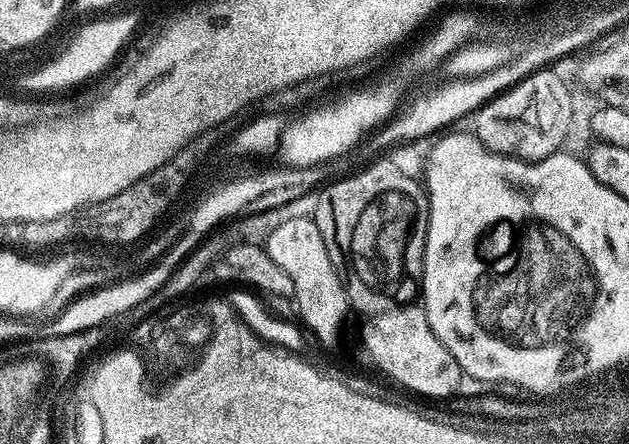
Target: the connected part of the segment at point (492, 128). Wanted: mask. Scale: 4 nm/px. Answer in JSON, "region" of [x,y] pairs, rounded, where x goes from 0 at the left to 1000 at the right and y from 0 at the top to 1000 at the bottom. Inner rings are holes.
{"region":[[[855,155],[817,189],[808,205],[773,227],[758,248],[752,266],[755,268],[752,293],[774,331],[785,342],[800,342],[819,349],[830,360],[851,365],[879,351],[900,327],[897,320],[905,306],[914,266],[914,230],[893,171],[879,158],[882,155]]]}

